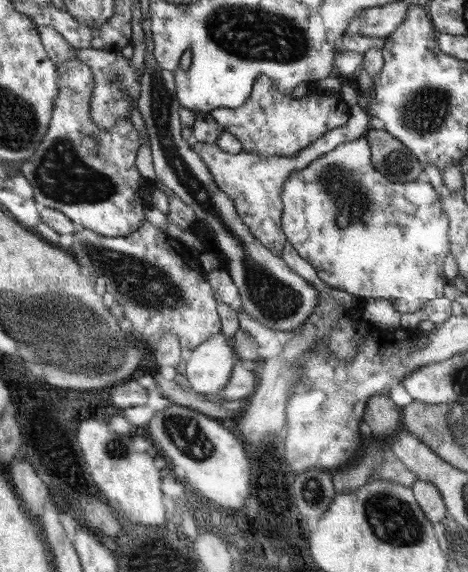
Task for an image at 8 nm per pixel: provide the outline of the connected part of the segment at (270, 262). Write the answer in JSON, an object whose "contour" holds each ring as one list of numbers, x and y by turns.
{"contour":[[148,67,142,74,141,98,138,109,144,118,148,141,153,153,153,166,156,179,174,192,180,200,188,204,199,220,207,222,214,232,219,250,224,252,227,260,227,272,237,286,244,310,269,328,291,332,299,329,310,314,322,302,322,292,282,259,279,254,271,252,250,231,249,225,238,216,234,199,229,198,218,183,203,159,193,151,192,141,184,141,181,137,179,108,182,106,175,96,176,84,173,74]]}

